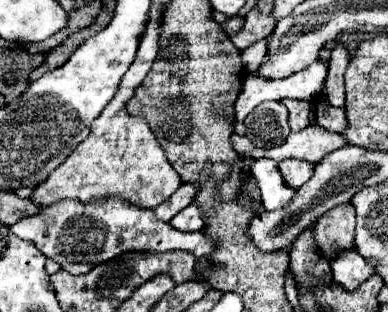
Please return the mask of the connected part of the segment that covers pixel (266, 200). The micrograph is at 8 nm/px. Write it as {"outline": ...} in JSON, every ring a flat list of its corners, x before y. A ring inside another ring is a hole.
{"outline":[[269,158,253,160,251,172,253,172,253,176,259,184,265,210,285,208,291,202,291,196,295,194,295,188,283,184,283,176,281,176,275,160,269,160]]}

